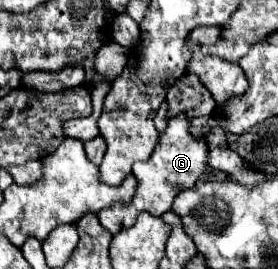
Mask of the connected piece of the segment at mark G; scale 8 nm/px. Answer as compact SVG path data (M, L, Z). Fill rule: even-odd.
M175 116L169 120L167 128L159 134L159 142L147 162L135 162L133 164L133 176L137 180L137 192L129 204L113 204L107 210L101 210L99 222L105 230L111 234L117 234L119 230L133 226L139 212L149 212L153 216L163 216L171 210L171 204L175 196L181 190L189 190L195 186L195 182L201 178L201 174L207 168L207 144L203 140L195 140L189 134L189 120L187 116Z

